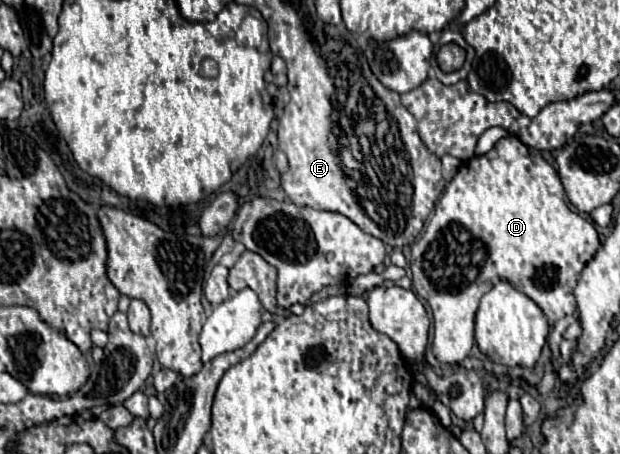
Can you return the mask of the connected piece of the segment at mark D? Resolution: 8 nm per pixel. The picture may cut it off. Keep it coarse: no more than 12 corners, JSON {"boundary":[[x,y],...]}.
{"boundary":[[516,136],[464,162],[412,246],[432,352],[494,276],[550,322],[600,246]]}

